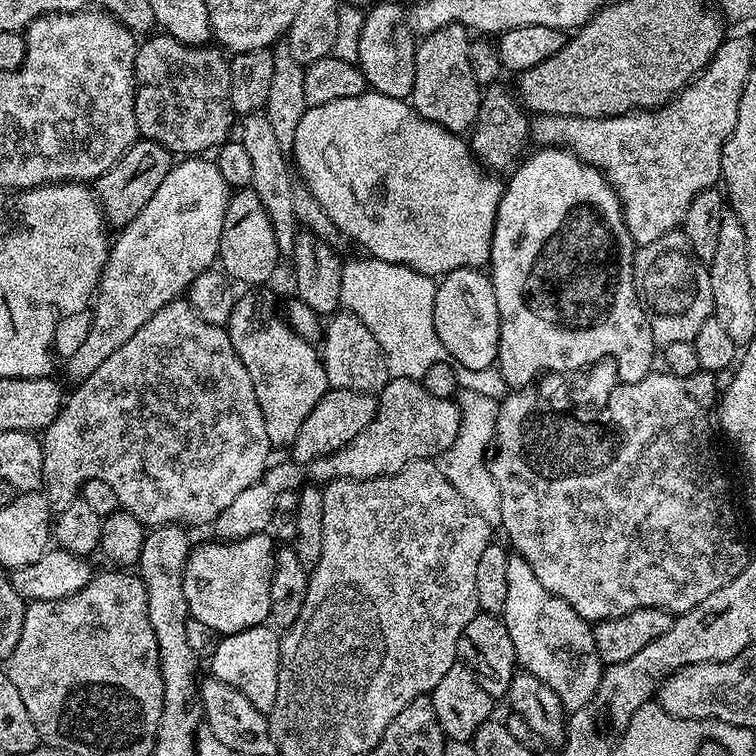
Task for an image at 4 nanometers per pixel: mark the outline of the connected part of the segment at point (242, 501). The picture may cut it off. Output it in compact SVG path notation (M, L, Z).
M391 377L376 401L376 413L356 438L342 450L329 456L312 460L309 464L273 463L264 471L254 486L246 486L214 522L215 539L241 540L250 534L268 532L272 527L272 510L278 502L278 494L295 492L305 483L304 472L311 483L323 486L330 480L373 480L379 476L392 476L415 460L431 460L439 457L458 438L460 429L460 405L455 399L434 398L419 380Z

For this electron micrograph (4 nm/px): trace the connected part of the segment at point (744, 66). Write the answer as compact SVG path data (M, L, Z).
M725 39L720 49L714 54L714 58L708 63L708 67L700 73L696 79L688 83L679 96L675 100L669 100L661 108L653 108L651 110L641 110L638 112L627 112L624 116L607 116L606 118L578 118L577 116L542 116L537 115L530 124L530 136L535 143L540 146L559 146L568 149L578 157L582 162L586 162L590 166L594 166L608 180L608 185L614 189L620 205L624 211L624 221L632 235L632 243L639 246L654 242L654 238L662 238L662 234L667 232L675 232L683 225L686 218L686 210L690 210L690 202L694 202L694 198L702 190L713 187L721 179L720 159L722 158L722 146L726 142L726 138L730 134L730 130L734 128L734 118L738 112L738 98L742 92L742 86L749 73L754 70L752 64L752 44L748 40L732 40Z

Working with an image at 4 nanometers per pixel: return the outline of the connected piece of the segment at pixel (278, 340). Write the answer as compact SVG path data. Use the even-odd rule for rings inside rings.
M264 290L245 292L245 296L236 296L234 310L230 310L228 337L238 358L242 358L242 366L246 366L246 374L250 374L250 382L254 382L254 394L266 422L266 438L270 438L273 449L287 449L298 438L310 410L328 392L324 362L317 345L294 334Z

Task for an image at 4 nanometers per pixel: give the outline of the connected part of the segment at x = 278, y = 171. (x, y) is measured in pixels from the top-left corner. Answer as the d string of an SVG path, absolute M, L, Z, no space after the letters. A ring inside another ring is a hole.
M262 112L247 113L241 120L243 122L238 138L246 151L249 152L253 165L250 187L258 194L262 206L266 208L266 212L270 216L281 255L291 255L299 224L294 214L293 190L296 187L296 182L289 159L286 153L281 150L281 146L278 145L278 138L275 137L269 120Z

